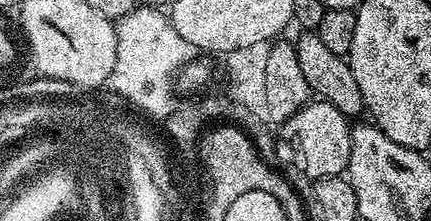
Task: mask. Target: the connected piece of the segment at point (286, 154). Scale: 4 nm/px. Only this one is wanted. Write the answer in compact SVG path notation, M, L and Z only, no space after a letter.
M320 99L310 100L291 119L280 122L275 133L275 157L290 165L297 173L314 181L321 177L339 177L346 172L351 156L350 118L335 111L331 103Z

